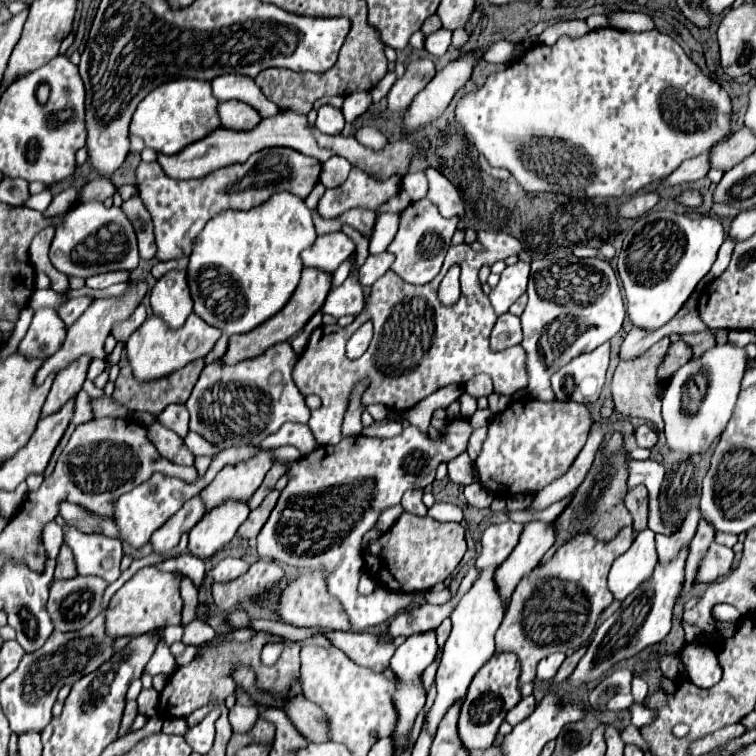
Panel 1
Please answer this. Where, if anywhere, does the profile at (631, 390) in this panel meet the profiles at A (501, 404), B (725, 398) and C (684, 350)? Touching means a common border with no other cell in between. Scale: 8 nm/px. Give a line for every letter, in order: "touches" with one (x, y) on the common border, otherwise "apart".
A: apart
B: touches (663, 392)
C: touches (659, 365)

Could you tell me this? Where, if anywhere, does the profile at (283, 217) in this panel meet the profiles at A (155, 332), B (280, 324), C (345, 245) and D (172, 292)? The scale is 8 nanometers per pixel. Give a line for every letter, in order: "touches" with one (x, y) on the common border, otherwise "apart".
A: touches (207, 323)
B: touches (274, 313)
C: touches (305, 249)
D: touches (189, 290)

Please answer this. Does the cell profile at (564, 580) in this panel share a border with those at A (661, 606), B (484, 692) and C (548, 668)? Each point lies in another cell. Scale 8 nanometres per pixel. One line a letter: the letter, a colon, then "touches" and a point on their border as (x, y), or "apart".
A: touches (592, 633)
B: touches (518, 660)
C: touches (545, 657)

